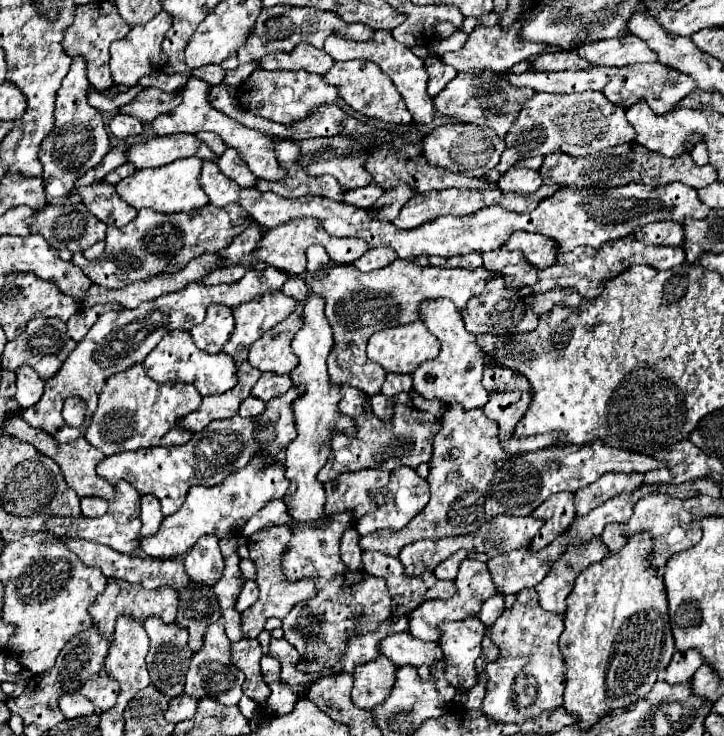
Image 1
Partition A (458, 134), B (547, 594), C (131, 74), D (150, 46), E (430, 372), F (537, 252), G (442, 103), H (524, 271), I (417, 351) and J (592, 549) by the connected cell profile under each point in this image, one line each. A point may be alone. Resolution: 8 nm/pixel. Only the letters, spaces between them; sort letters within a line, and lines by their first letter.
A
B J
C D
E
F
G
H
I

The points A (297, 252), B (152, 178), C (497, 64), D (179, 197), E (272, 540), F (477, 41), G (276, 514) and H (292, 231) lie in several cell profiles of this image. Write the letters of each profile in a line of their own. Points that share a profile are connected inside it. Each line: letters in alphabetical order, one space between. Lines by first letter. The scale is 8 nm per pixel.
A H
B D
C F
E
G

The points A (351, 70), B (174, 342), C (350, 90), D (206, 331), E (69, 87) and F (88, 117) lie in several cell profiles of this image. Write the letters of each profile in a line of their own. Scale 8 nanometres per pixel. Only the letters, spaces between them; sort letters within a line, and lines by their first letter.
A C
B
D
E F

